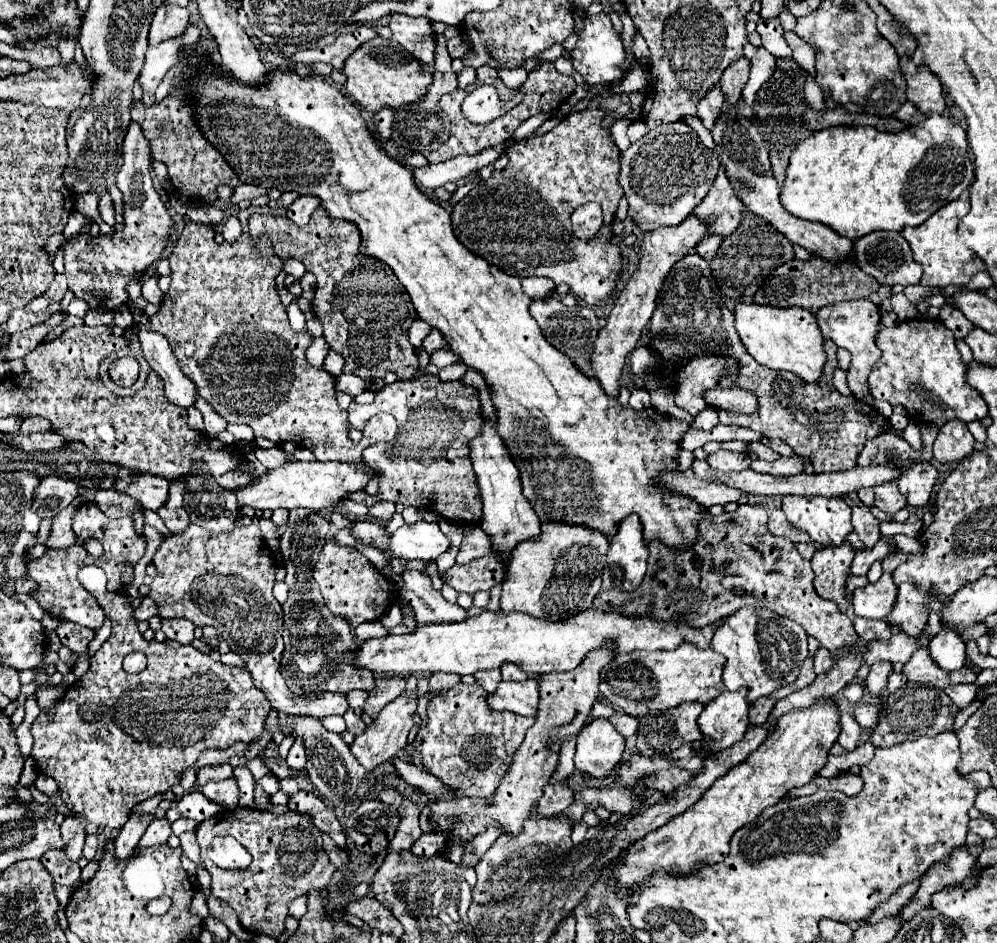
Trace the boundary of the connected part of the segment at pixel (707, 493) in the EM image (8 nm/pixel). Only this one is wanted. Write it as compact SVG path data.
M689 468L685 472L665 472L661 476L661 486L671 488L671 492L681 492L693 500L697 500L703 508L709 508L713 504L725 506L727 502L739 502L741 492L737 488L729 488L725 484L701 480L695 476L695 472Z

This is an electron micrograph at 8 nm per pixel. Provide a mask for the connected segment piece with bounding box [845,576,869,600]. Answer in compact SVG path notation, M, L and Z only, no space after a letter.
M850 576L846 582L846 594L847 600L850 599L851 594L854 592L855 589L859 587L864 587L869 583L867 580L867 576Z

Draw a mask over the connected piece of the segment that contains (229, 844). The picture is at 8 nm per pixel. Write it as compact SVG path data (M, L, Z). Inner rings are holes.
M232 836L215 837L207 855L217 867L225 870L245 870L251 864L251 854Z

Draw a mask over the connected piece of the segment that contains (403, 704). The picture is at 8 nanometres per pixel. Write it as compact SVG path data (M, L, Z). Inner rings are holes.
M409 692L409 694L401 694L397 696L393 702L389 702L379 716L373 720L371 726L367 726L351 744L351 752L357 756L357 760L361 762L361 766L371 772L375 766L391 760L393 756L397 756L399 750L403 750L407 746L407 736L409 730L413 728L413 714L417 710L417 692Z

